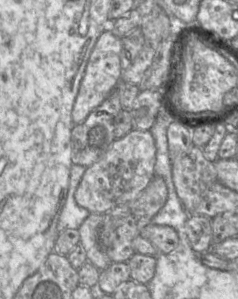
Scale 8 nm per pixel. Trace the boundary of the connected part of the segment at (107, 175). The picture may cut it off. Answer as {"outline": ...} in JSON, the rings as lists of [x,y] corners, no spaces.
{"outline":[[[131,130],[120,139],[115,139],[107,152],[86,168],[75,192],[76,203],[91,213],[105,214],[109,210],[136,199],[155,176],[156,146],[150,131]]]}

